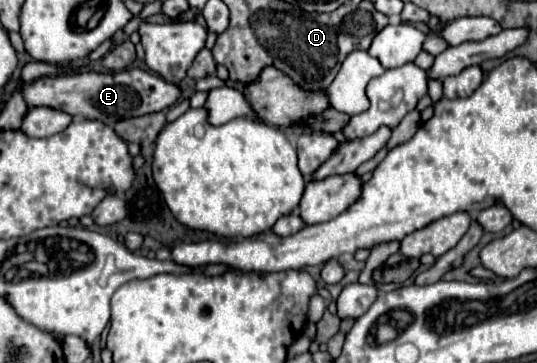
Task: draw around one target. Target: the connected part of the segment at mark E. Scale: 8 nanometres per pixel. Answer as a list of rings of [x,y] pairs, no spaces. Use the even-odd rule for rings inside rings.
[[[128,68],[122,72],[74,72],[74,74],[62,74],[62,76],[46,76],[38,78],[32,84],[22,88],[22,98],[28,108],[54,108],[60,112],[66,112],[70,116],[84,116],[88,120],[100,120],[106,126],[114,126],[118,120],[124,118],[136,118],[152,112],[160,112],[164,108],[170,108],[180,96],[180,90],[176,84],[166,82],[164,78],[144,72],[140,68]]]

